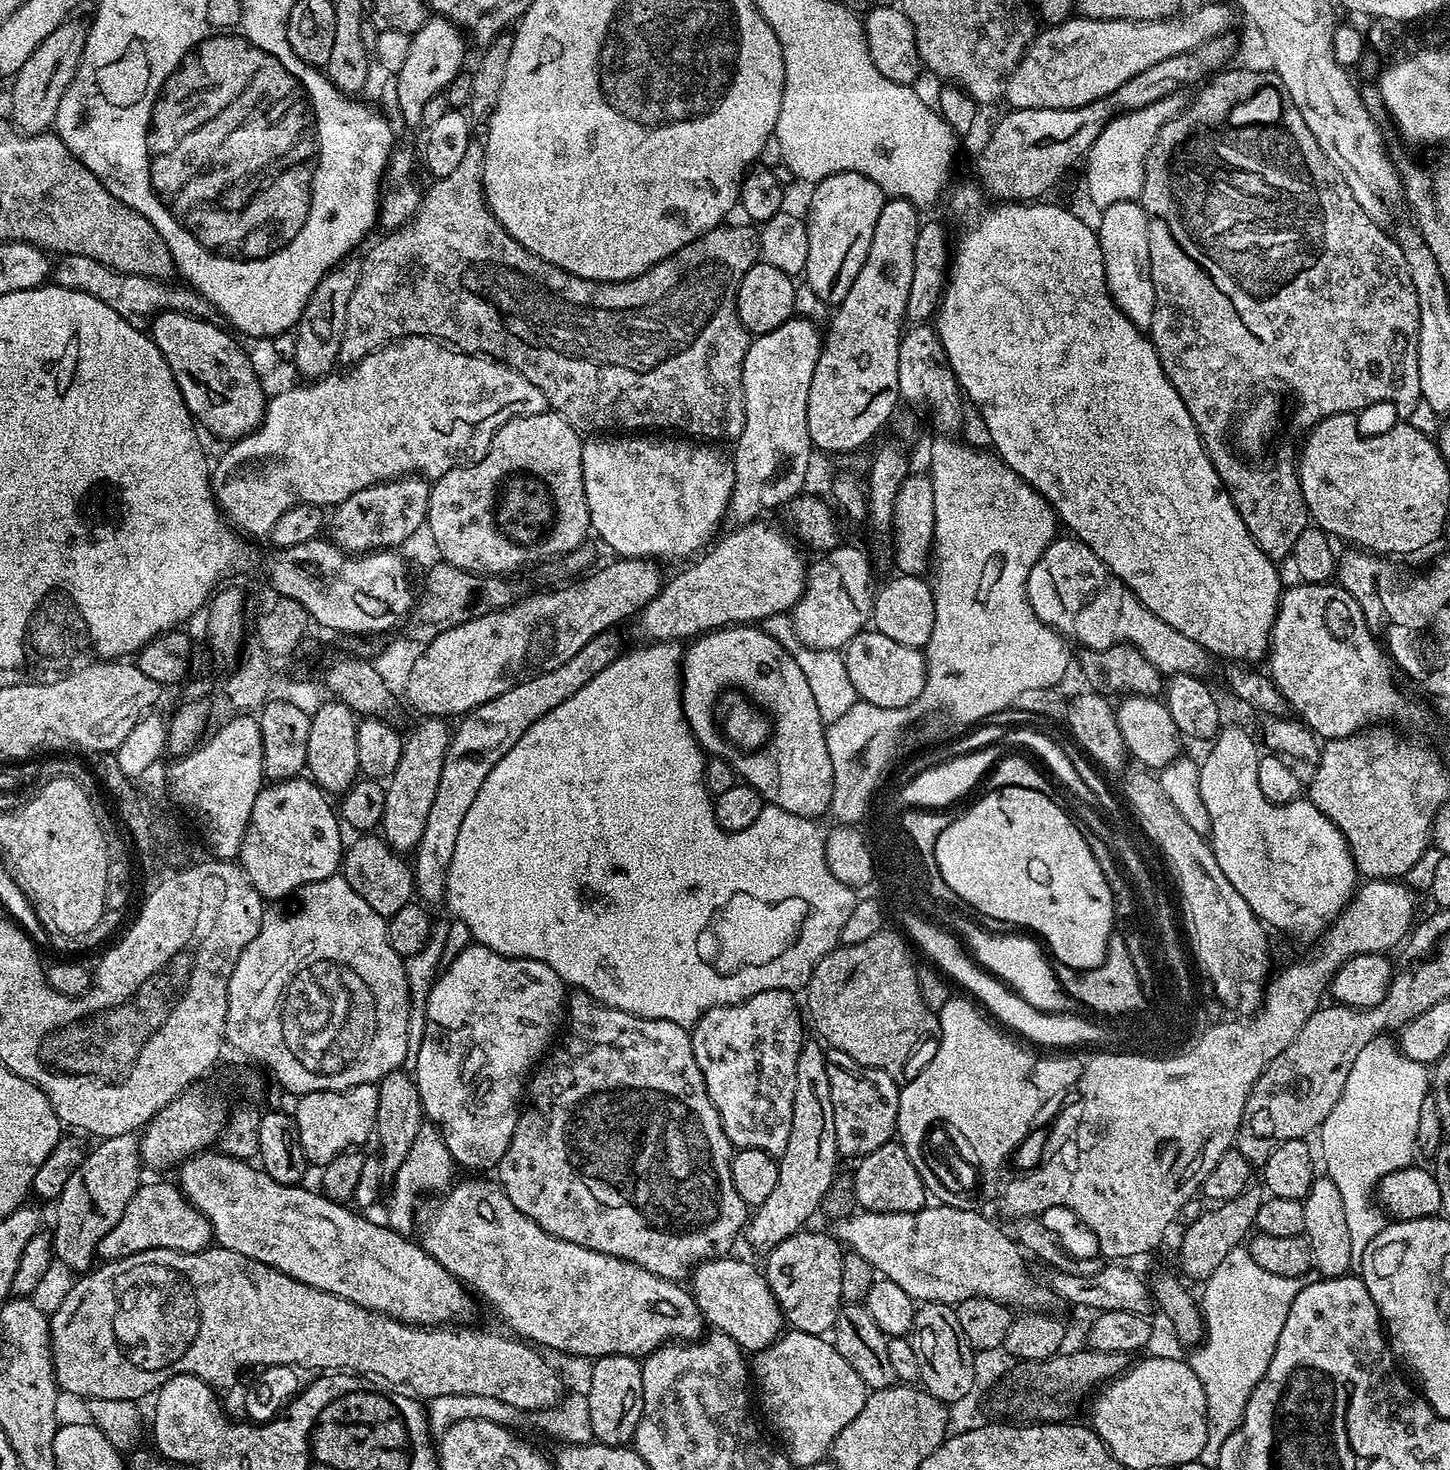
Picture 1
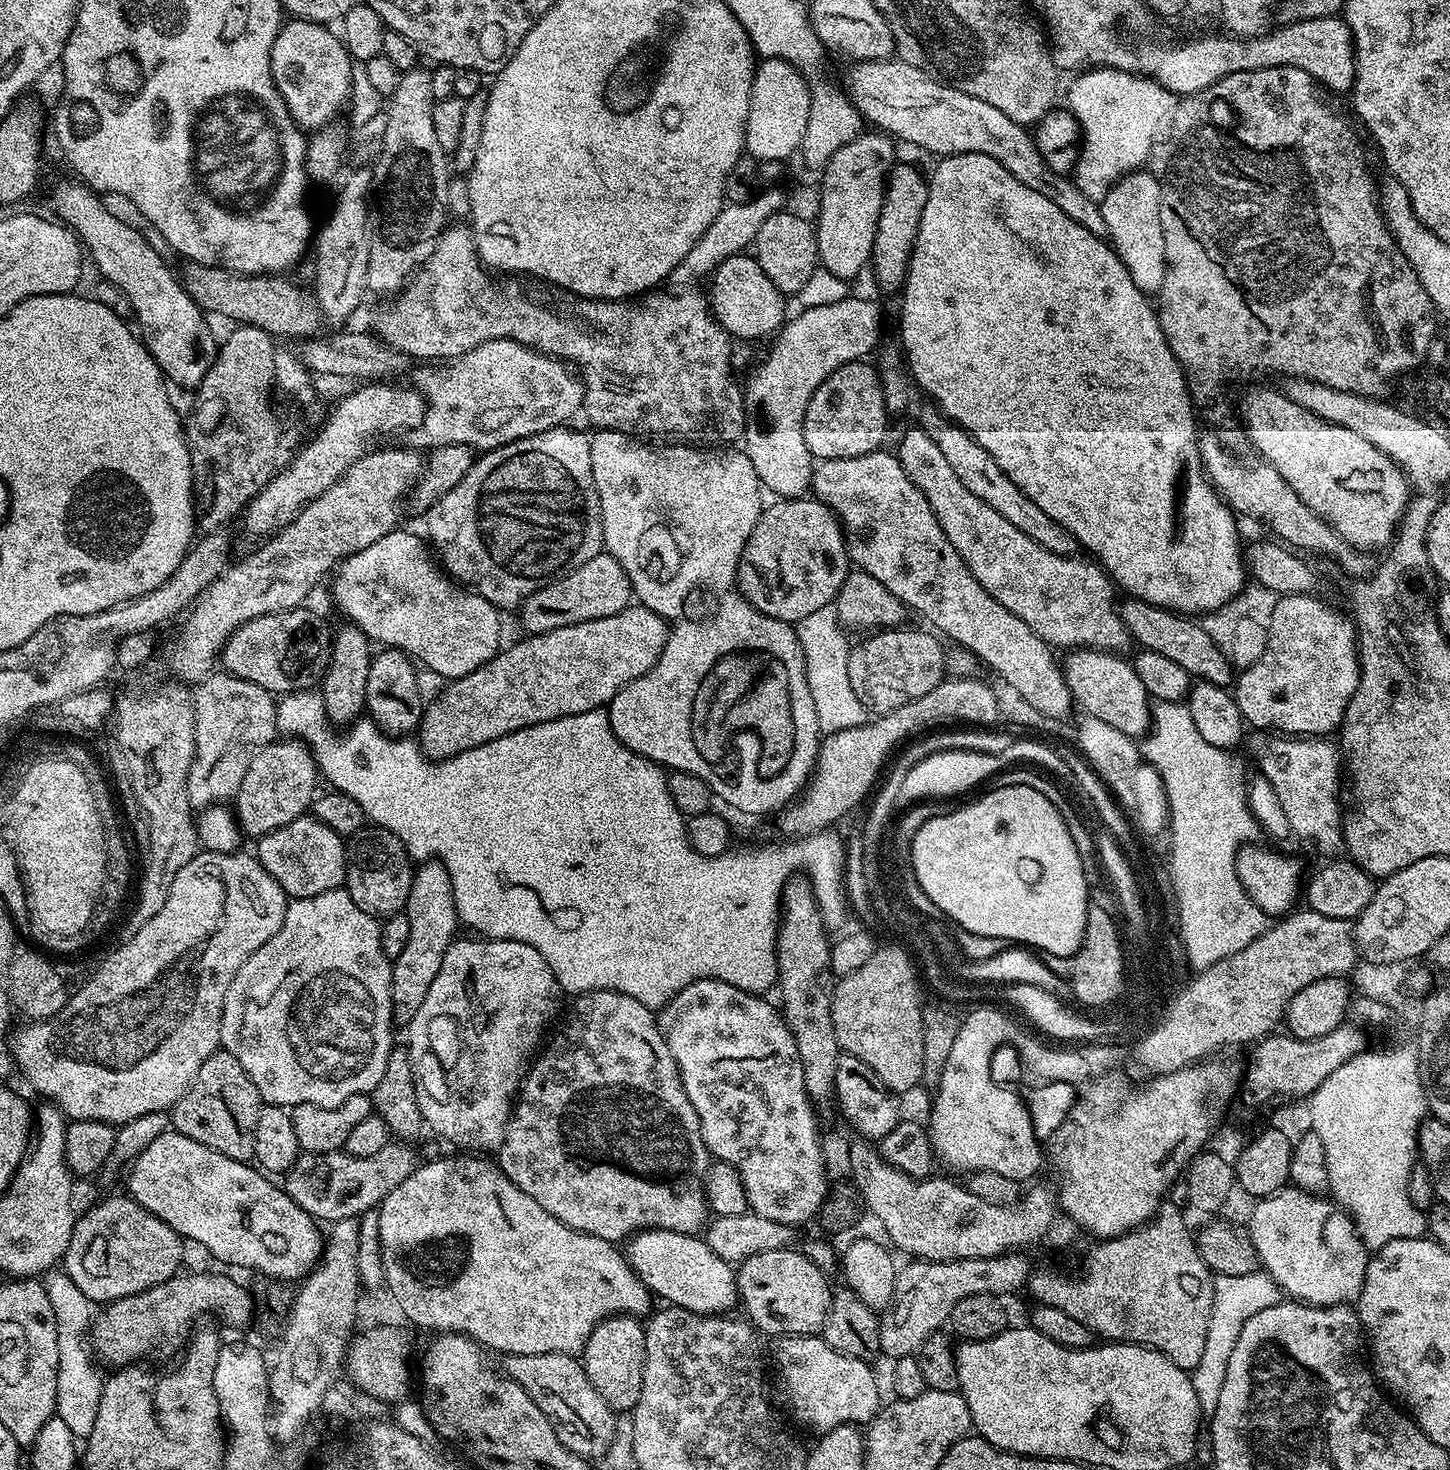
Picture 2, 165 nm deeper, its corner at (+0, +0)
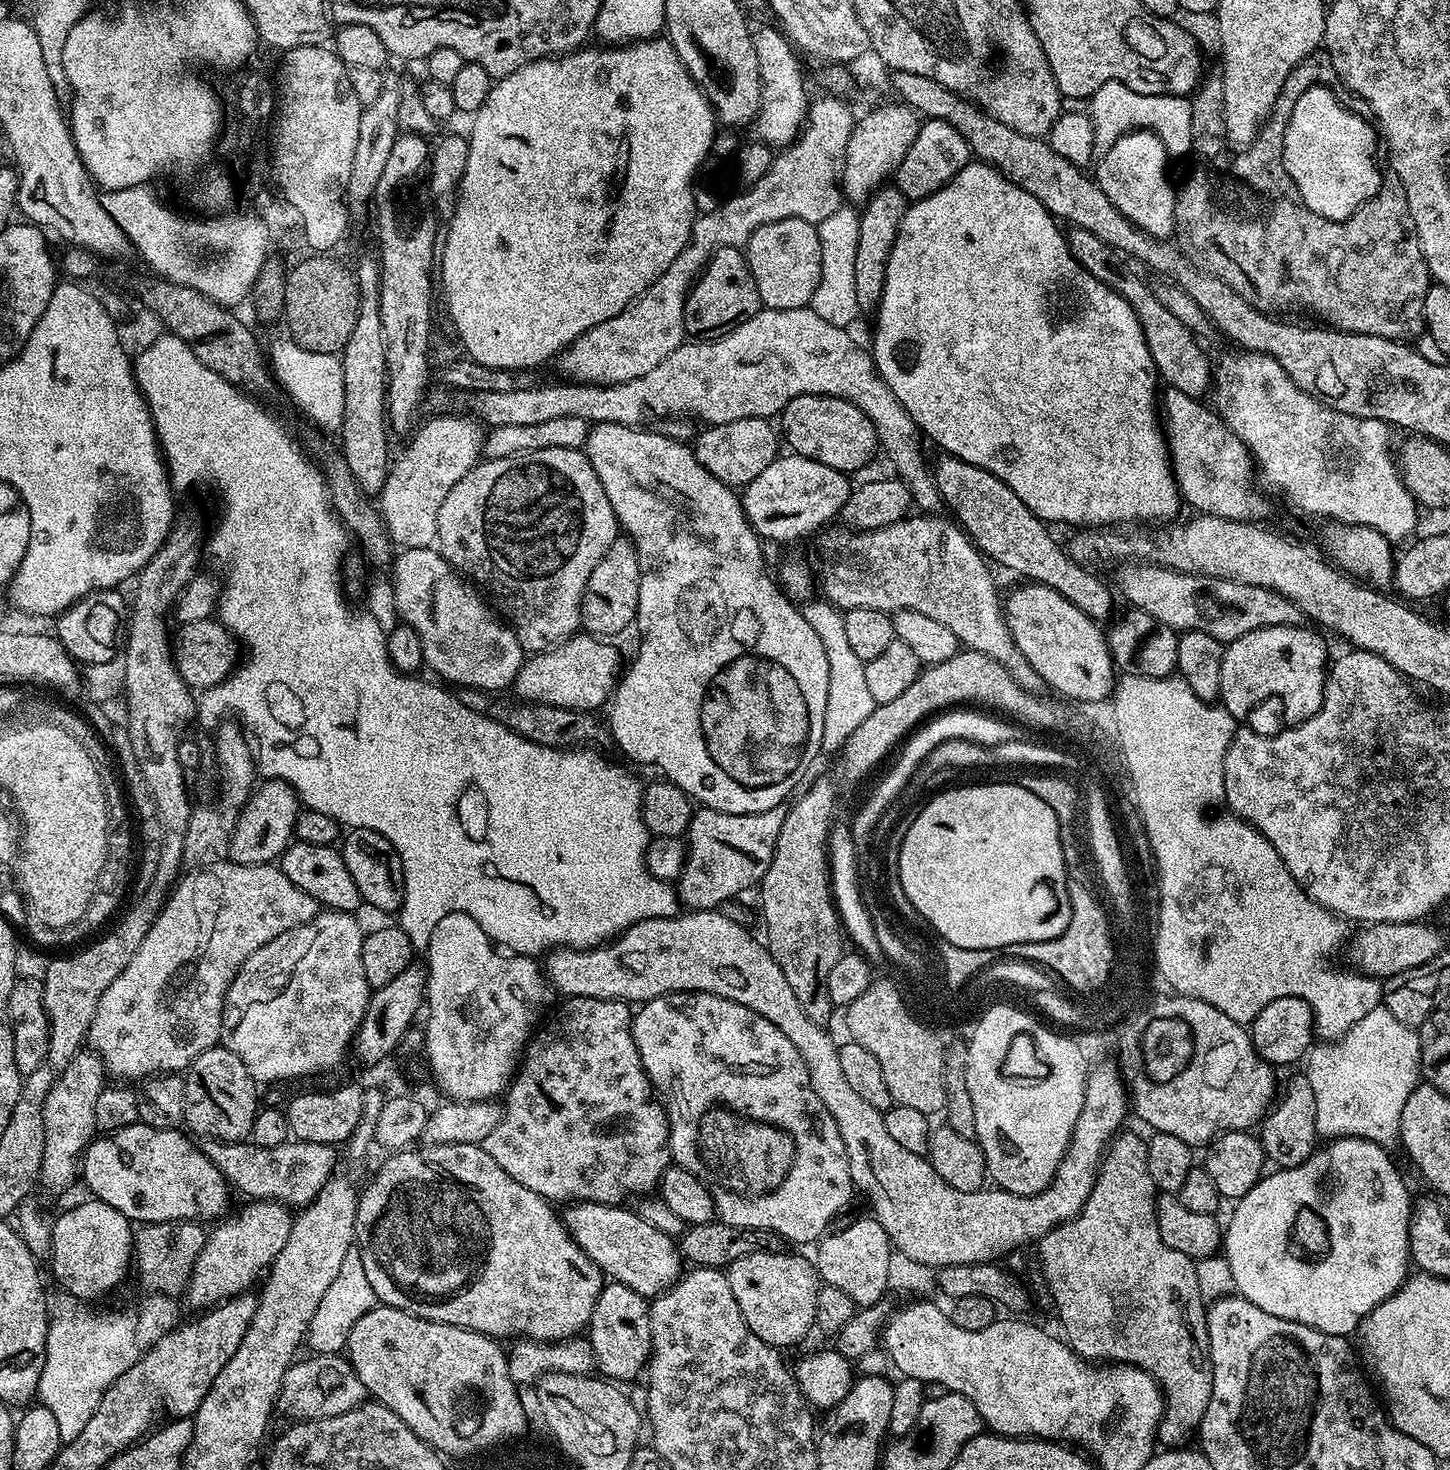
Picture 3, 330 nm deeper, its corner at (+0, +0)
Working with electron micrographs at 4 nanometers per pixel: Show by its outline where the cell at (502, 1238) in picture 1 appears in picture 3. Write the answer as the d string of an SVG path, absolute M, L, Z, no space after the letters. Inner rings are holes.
M434 1144L416 1146L411 1150L400 1150L380 1168L380 1173L372 1180L368 1189L361 1191L356 1206L356 1239L360 1250L362 1267L366 1269L366 1279L374 1289L377 1301L389 1308L397 1308L423 1320L433 1320L443 1324L453 1324L459 1328L469 1328L472 1332L482 1332L493 1338L527 1338L546 1344L558 1340L579 1337L587 1329L592 1318L598 1294L604 1288L606 1277L572 1240L564 1229L563 1219L555 1212L553 1205L534 1190L526 1190L522 1182L514 1182L490 1154L479 1144Z

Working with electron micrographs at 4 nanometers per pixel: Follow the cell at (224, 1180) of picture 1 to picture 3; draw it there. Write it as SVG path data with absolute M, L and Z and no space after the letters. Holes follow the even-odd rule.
M139 1122L117 1132L97 1135L84 1150L82 1180L84 1176L89 1190L92 1191L89 1193L95 1199L114 1206L114 1210L122 1213L129 1222L157 1224L171 1220L219 1221L229 1211L230 1185L220 1173L220 1168L210 1162L203 1147L199 1143L191 1144L187 1138L189 1139L183 1131L175 1128L151 1128Z

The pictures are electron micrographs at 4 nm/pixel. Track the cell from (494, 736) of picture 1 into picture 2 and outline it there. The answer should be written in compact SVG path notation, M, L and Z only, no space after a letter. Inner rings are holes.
M435 858L425 859L421 864L424 865L421 868L419 865L412 873L410 894L403 910L410 922L410 939L406 941L406 950L392 960L390 1002L393 1021L400 1026L408 1025L414 1014L418 1014L430 990L430 982L438 975L442 958L446 958L446 950L458 936L454 886L446 866Z

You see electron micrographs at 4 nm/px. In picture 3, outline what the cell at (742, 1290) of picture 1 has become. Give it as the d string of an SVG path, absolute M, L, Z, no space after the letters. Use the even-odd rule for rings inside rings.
M576 1202L562 1212L564 1229L572 1236L573 1242L600 1267L601 1272L609 1281L617 1284L630 1286L638 1294L646 1298L655 1298L665 1292L671 1284L675 1284L682 1275L681 1251L677 1241L671 1236L662 1234L662 1230L654 1230L654 1226L642 1222L638 1214L631 1207L613 1206L610 1204L590 1204L587 1202Z

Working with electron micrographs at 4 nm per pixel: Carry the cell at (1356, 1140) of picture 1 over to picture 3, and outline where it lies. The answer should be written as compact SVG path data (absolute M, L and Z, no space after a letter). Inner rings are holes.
M1381 1004L1366 1014L1362 1022L1350 1026L1343 1043L1319 1043L1306 1058L1304 1075L1314 1092L1317 1135L1326 1140L1357 1136L1375 1144L1395 1145L1402 1106L1406 1106L1406 1098L1422 1080L1419 1031L1398 1023Z

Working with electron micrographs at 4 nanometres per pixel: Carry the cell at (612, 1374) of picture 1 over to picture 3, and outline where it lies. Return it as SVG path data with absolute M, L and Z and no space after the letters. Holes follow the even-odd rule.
M605 1283L598 1294L586 1336L592 1345L595 1363L601 1368L599 1371L609 1381L632 1380L639 1372L641 1375L645 1371L652 1355L649 1307L645 1296L630 1290L630 1286L625 1284Z

